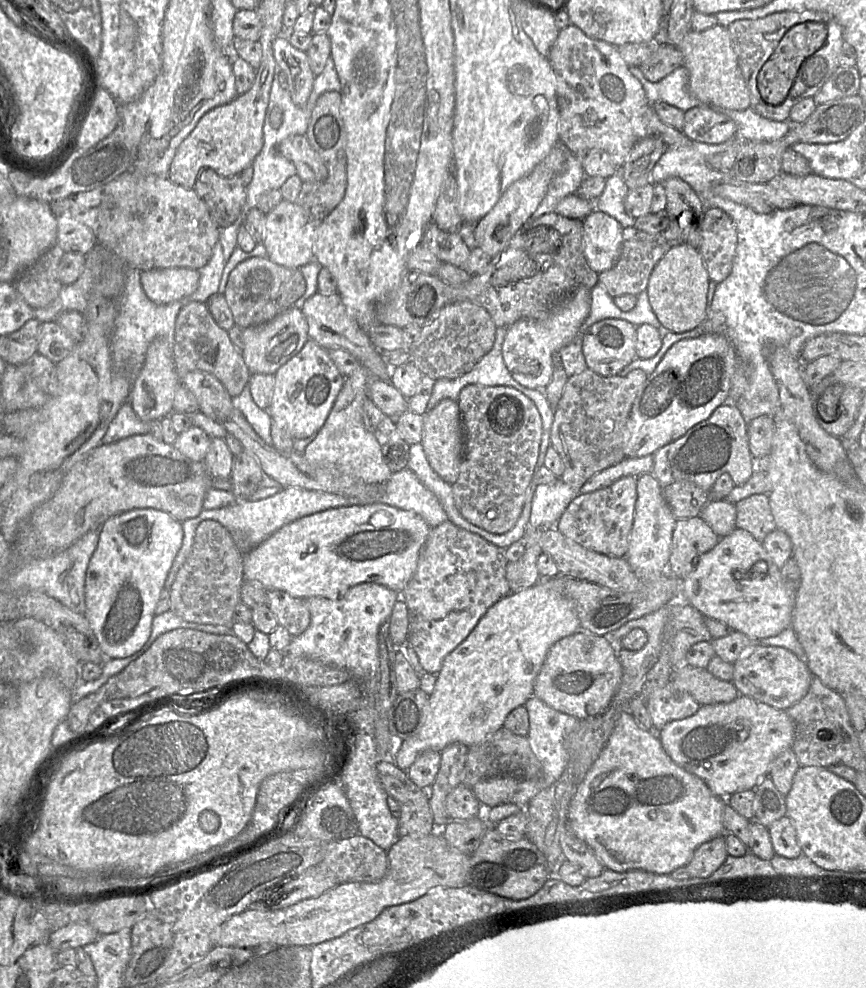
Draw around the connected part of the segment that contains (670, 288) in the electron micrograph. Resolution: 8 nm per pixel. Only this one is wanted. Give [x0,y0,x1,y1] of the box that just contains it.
[646,243,709,331]

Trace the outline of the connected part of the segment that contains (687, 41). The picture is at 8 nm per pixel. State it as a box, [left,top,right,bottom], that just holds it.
[676,24,749,111]

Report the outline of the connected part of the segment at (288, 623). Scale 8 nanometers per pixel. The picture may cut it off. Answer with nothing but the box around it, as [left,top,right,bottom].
[266,590,310,637]

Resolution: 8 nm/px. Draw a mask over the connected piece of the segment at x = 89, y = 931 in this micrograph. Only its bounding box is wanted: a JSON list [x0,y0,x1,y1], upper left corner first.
[49,923,99,953]

